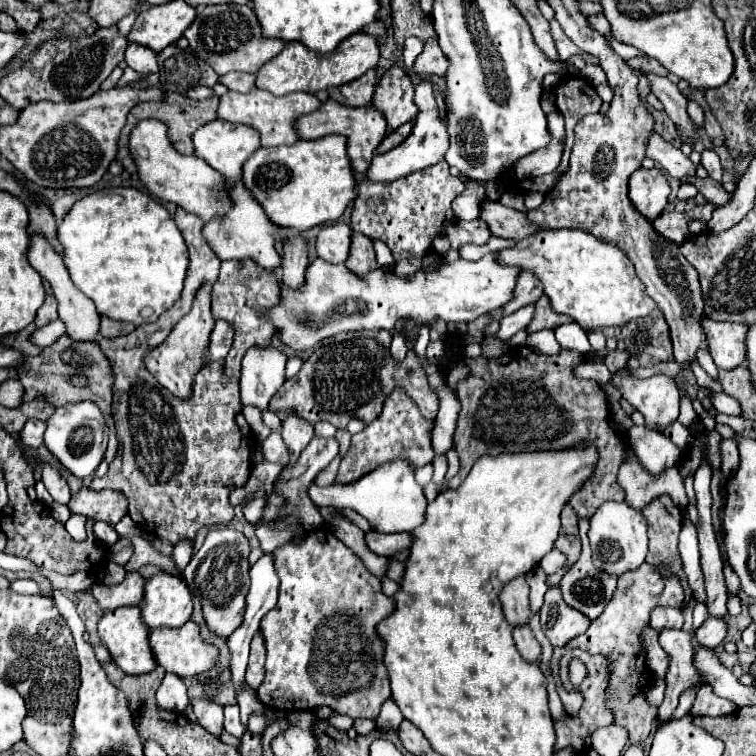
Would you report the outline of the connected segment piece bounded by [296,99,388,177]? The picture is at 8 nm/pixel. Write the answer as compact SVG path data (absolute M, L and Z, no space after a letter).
M328 99L318 111L314 111L310 115L302 115L296 121L296 131L298 131L300 139L316 139L316 137L332 135L332 133L346 135L348 137L348 155L350 155L352 167L354 167L356 175L362 177L362 175L366 175L366 171L372 163L372 157L376 155L378 145L386 137L388 127L386 127L386 117L372 105L368 105L368 107L348 107L348 105L336 103L334 99Z

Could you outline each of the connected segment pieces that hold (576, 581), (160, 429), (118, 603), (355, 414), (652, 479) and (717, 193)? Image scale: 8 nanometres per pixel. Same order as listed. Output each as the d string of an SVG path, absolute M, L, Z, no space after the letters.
M580 519L578 523L582 551L580 559L572 565L572 569L560 581L564 601L570 607L582 611L590 619L596 619L606 603L614 597L618 575L606 575L606 571L598 571L590 559L590 544L588 530L589 520Z
M176 207L174 221L190 249L192 269L204 277L186 277L182 297L158 321L146 323L146 327L136 327L130 335L114 339L102 337L98 341L114 371L112 415L118 435L118 453L110 463L108 473L90 483L90 489L96 491L122 491L130 501L128 515L132 521L142 531L168 539L172 545L186 537L194 539L202 527L226 525L234 519L230 493L248 479L254 453L254 433L248 425L248 433L244 435L240 417L238 379L222 375L222 361L198 371L190 399L178 399L168 393L144 367L142 359L146 351L160 345L176 321L190 311L196 289L206 281L214 283L218 279L222 263L214 251L210 251L206 239L202 239L204 219L198 219L194 213L184 215L182 207Z
M126 573L126 579L120 585L104 585L96 584L92 588L92 594L104 610L114 610L118 607L136 606L142 603L142 595L144 595L144 585L146 579L138 573Z
M360 335L342 343L316 347L304 361L298 375L286 379L286 383L278 389L268 409L278 411L284 407L294 407L298 417L310 421L312 425L316 421L330 421L334 427L344 429L350 419L362 419L366 425L370 425L374 419L378 419L386 395L396 385L406 389L406 393L418 403L420 413L426 419L434 419L434 415L438 413L438 395L430 391L426 369L422 367L422 361L414 353L414 349L410 349L404 361L398 363L390 355L390 351L382 347L374 337Z
M626 445L626 463L622 463L618 471L618 485L626 491L628 505L640 511L664 493L668 493L680 507L688 505L688 497L678 469L670 467L658 475L652 475L640 465L630 445Z
M690 175L690 179L680 179L680 183L692 183L710 203L714 203L716 207L724 205L726 201L730 201L730 193L726 193L720 183L716 183L714 179L706 177L706 179L698 179L698 175Z

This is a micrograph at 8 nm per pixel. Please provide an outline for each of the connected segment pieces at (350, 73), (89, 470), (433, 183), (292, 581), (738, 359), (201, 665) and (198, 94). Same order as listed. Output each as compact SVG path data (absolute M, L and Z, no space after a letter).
M364 31L346 37L330 55L314 55L314 51L306 51L302 43L288 43L274 59L270 59L260 67L260 71L256 73L256 87L268 89L270 93L280 97L294 91L318 93L320 89L338 87L358 79L368 69L378 67L378 61L380 61L380 43Z
M80 401L80 403L62 405L46 421L46 425L48 427L44 433L44 445L50 449L50 453L76 477L80 479L90 477L98 469L108 443L108 427L96 403Z
M440 161L432 167L410 173L404 179L386 185L374 183L366 177L360 179L358 197L354 201L350 219L352 231L382 239L390 247L396 263L404 259L422 259L432 249L434 237L444 235L444 227L456 223L452 201L464 191L464 183L460 179L448 177L448 165L446 161Z
M320 525L320 527L304 533L302 539L300 539L300 543L284 543L284 545L280 545L274 551L274 567L276 567L276 573L280 577L280 597L278 597L276 607L272 611L268 611L264 615L264 619L262 619L262 623L260 623L260 631L262 631L264 643L266 643L266 677L264 677L262 685L256 691L258 699L266 707L272 707L276 711L310 711L310 709L314 709L318 705L328 705L336 713L348 715L352 719L358 719L358 717L376 719L378 713L380 713L382 703L390 697L390 679L386 675L386 665L382 663L382 651L386 649L386 643L382 643L382 637L378 635L376 625L382 619L386 619L386 615L392 615L394 613L394 599L384 595L380 579L374 577L364 567L364 563L334 535L334 531L328 531L328 525Z
M702 319L704 333L708 337L710 355L718 369L734 369L746 361L746 331L744 323Z
M194 621L184 623L182 627L156 627L150 631L150 647L154 651L154 657L158 665L162 665L166 671L176 673L178 677L194 677L202 671L208 671L218 663L220 651L212 643L206 643L200 635L200 627Z
M192 87L186 91L186 95L194 101L202 101L202 99L210 99L214 95L214 89L212 87Z

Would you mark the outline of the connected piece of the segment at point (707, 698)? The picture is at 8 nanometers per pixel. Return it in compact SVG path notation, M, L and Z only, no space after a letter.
M706 683L706 685L698 691L696 703L692 705L690 713L692 713L692 715L712 715L712 717L718 717L718 715L734 713L734 709L738 709L738 705L736 705L734 701L718 697L718 695L712 691L712 687Z

